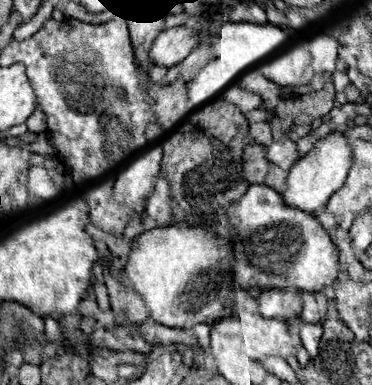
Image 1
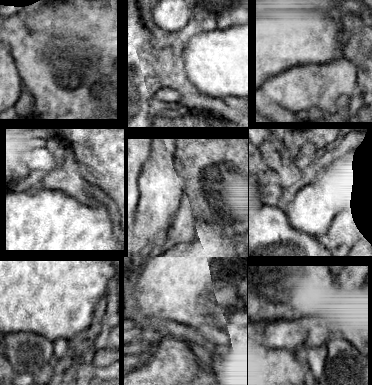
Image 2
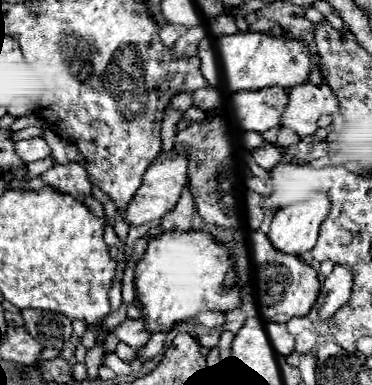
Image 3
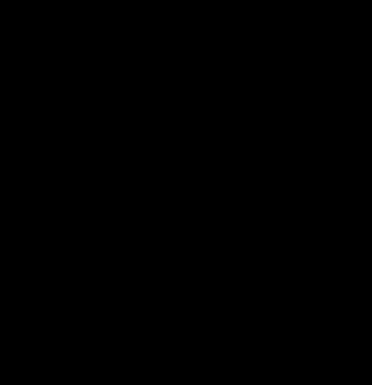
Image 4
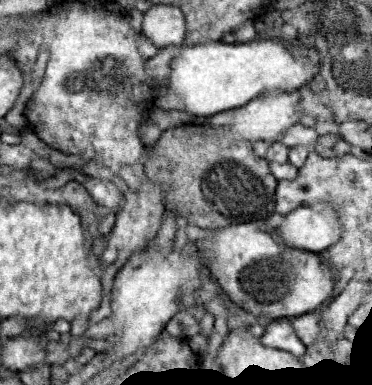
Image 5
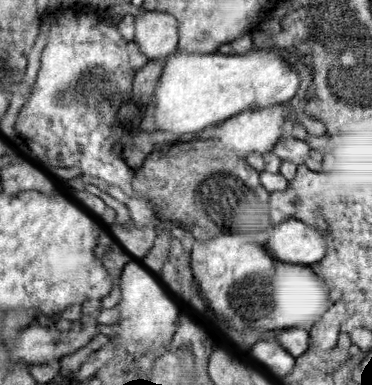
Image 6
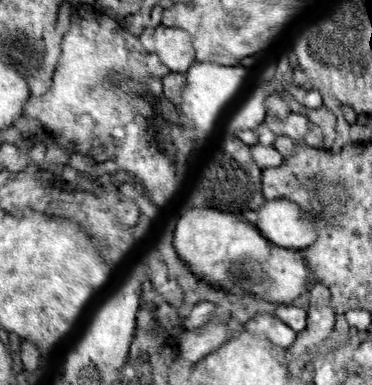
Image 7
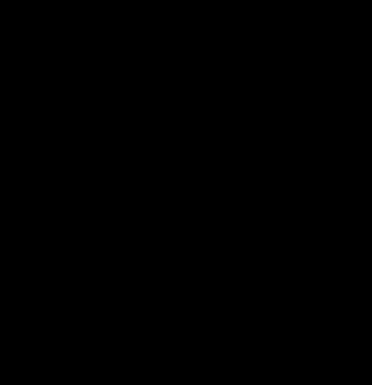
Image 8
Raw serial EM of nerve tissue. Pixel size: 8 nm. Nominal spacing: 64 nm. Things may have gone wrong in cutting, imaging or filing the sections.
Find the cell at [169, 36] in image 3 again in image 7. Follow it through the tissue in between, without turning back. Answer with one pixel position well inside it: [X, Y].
[158, 70]

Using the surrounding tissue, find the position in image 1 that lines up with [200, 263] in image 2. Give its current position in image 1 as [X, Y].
[181, 261]

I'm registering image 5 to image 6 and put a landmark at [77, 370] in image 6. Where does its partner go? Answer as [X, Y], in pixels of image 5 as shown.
[66, 381]

